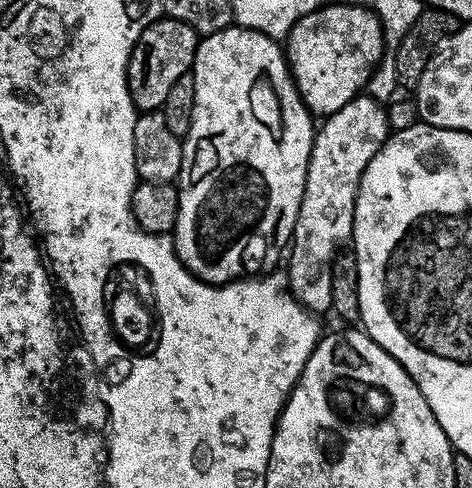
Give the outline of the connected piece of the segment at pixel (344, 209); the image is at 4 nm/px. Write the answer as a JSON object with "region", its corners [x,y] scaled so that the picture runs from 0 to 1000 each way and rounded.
{"region":[[[765,193],[733,209],[725,225],[691,240],[680,252],[686,256],[667,264],[648,381],[619,473],[614,514],[606,525],[614,594],[627,617],[663,643],[693,641],[701,633],[703,533],[714,514],[746,490],[754,400],[767,357],[784,324],[792,324],[807,299],[822,293],[826,260],[822,262],[822,238],[814,232],[814,221],[807,207]]]}

